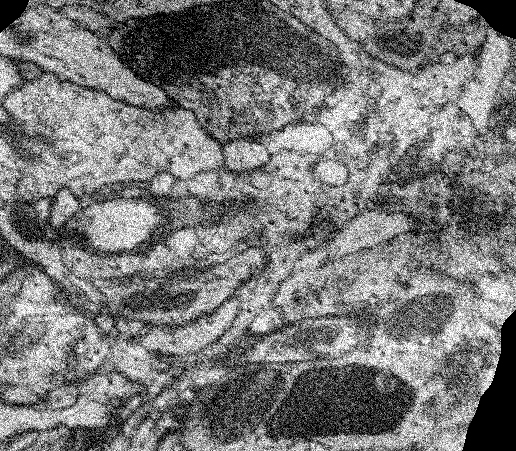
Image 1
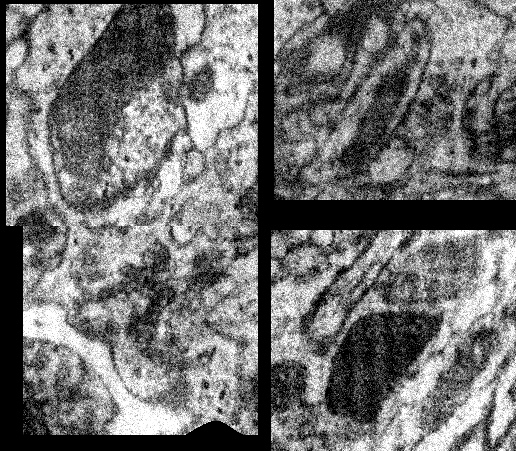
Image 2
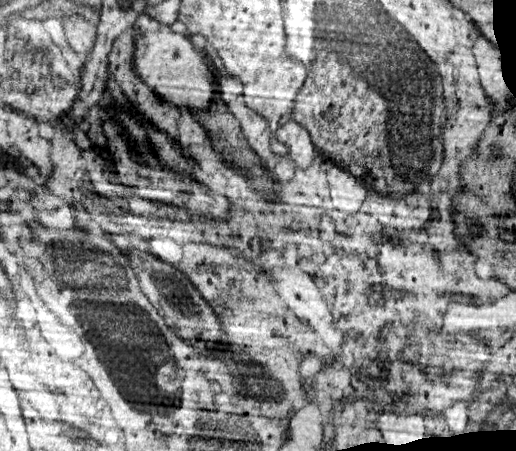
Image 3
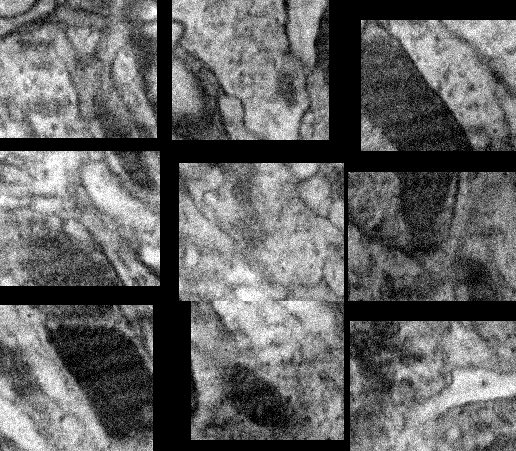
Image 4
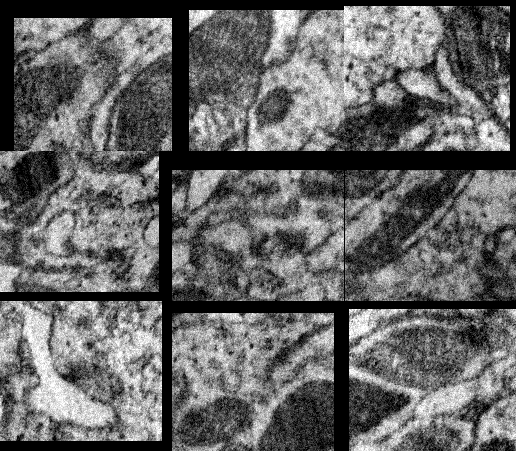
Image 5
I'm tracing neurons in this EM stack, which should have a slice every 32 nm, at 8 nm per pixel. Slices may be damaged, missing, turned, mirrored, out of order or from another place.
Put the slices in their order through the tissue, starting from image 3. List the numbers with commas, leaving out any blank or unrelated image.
3, 1, 4, 2, 5

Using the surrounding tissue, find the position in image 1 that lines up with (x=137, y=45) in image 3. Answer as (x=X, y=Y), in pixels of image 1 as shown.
(x=80, y=246)

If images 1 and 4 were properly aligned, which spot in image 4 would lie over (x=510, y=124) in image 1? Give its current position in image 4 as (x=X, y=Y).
(x=460, y=427)

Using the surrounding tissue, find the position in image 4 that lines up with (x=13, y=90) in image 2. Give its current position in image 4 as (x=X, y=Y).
(x=507, y=131)

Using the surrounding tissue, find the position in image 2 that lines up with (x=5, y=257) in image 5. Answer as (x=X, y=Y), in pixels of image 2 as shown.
(x=49, y=299)

